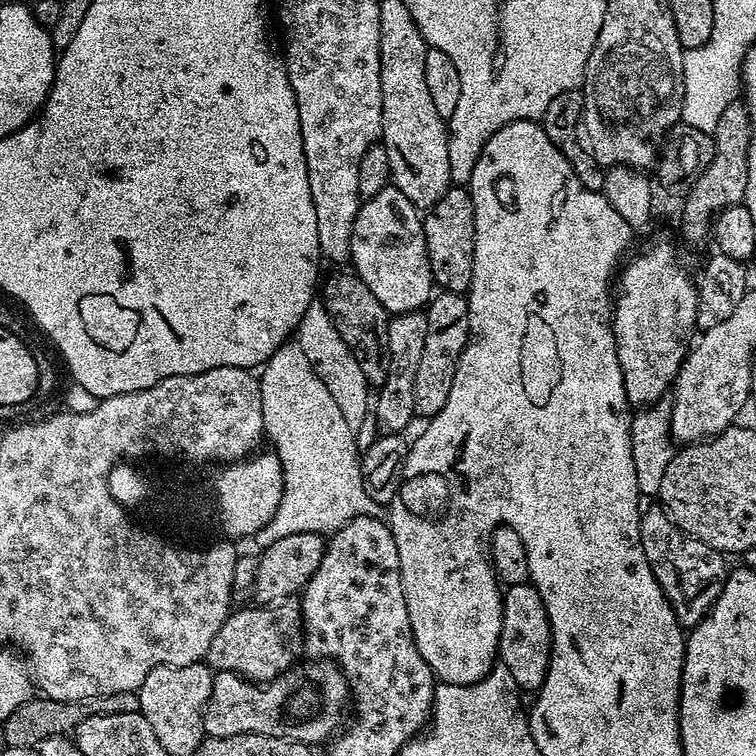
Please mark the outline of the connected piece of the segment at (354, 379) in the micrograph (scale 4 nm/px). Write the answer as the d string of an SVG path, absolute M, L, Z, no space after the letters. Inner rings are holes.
M321 297L312 298L294 333L294 338L312 364L314 372L320 377L320 381L324 383L340 407L350 430L355 434L361 433L361 429L366 424L367 416L370 416L372 406L372 396L368 394L370 385L365 374L362 373L361 366L358 365L358 360L351 353L350 348L346 346L346 342L343 341L338 330L335 329L333 320L330 318Z

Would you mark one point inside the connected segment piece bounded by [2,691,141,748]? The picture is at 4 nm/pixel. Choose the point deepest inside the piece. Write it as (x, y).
(40, 717)

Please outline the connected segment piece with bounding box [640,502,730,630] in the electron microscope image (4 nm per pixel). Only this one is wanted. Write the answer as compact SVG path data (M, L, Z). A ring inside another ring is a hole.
M652 503L640 513L642 550L646 550L646 562L650 562L654 578L658 578L658 586L662 586L680 627L691 630L714 606L728 577L730 564L724 561L727 560L725 553L683 532L659 503Z

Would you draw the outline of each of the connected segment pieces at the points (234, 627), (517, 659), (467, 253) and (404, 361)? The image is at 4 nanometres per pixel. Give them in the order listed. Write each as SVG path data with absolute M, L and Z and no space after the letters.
M292 598L271 606L255 607L237 607L228 613L226 622L220 627L218 634L214 634L214 642L210 642L206 660L216 672L236 672L245 680L267 682L275 680L297 663L296 655L301 655L304 646L304 617L301 615L299 603Z
M529 582L527 584L509 584L503 589L502 595L504 601L502 602L499 663L506 670L510 670L510 675L514 677L514 682L520 689L539 690L544 684L548 673L548 664L552 660L552 627L550 626L550 618L546 614L546 606L542 602L542 594L538 594L536 587Z
M464 186L448 189L433 208L423 213L426 254L430 258L430 270L435 287L450 292L467 293L474 274L474 202L471 191Z
M423 311L404 312L393 315L388 321L387 348L388 370L386 382L379 385L376 394L374 416L385 427L385 431L399 433L415 419L414 406L415 375L418 374L419 361L422 358L423 347L426 346L426 331L429 325L428 315Z

